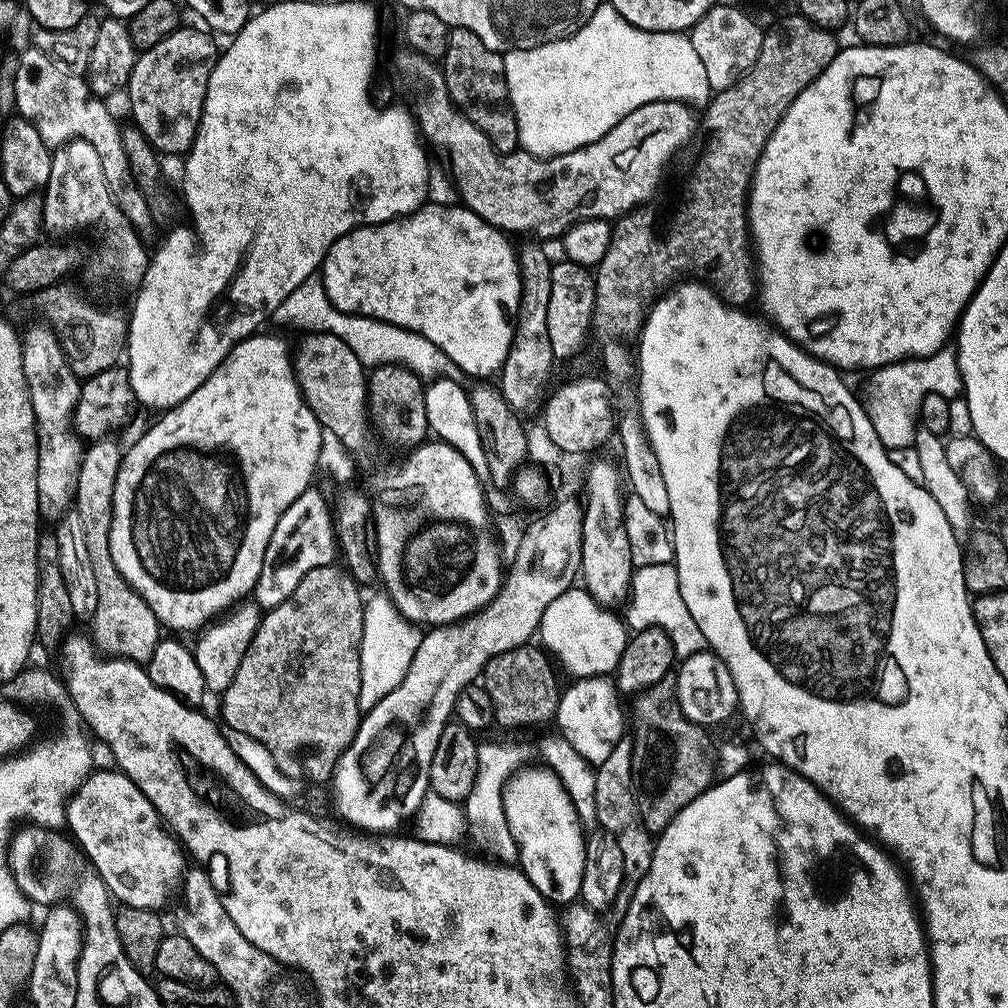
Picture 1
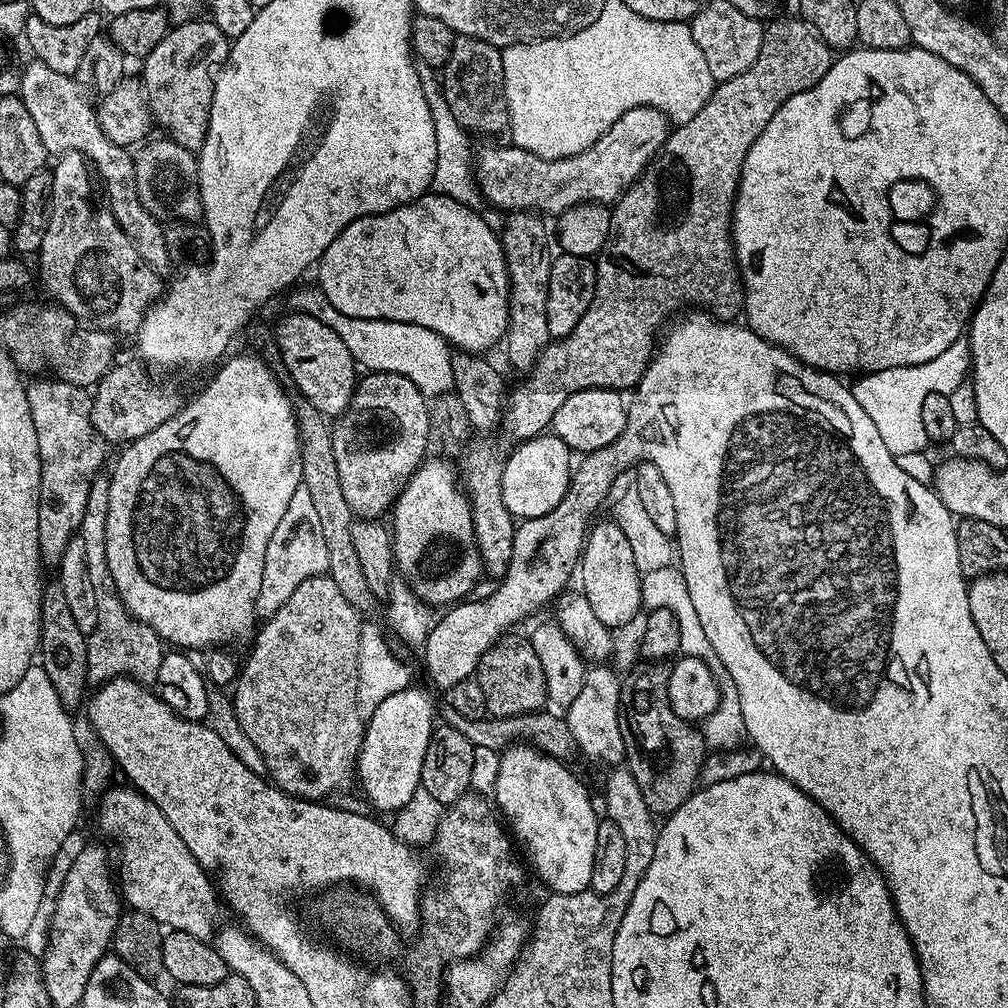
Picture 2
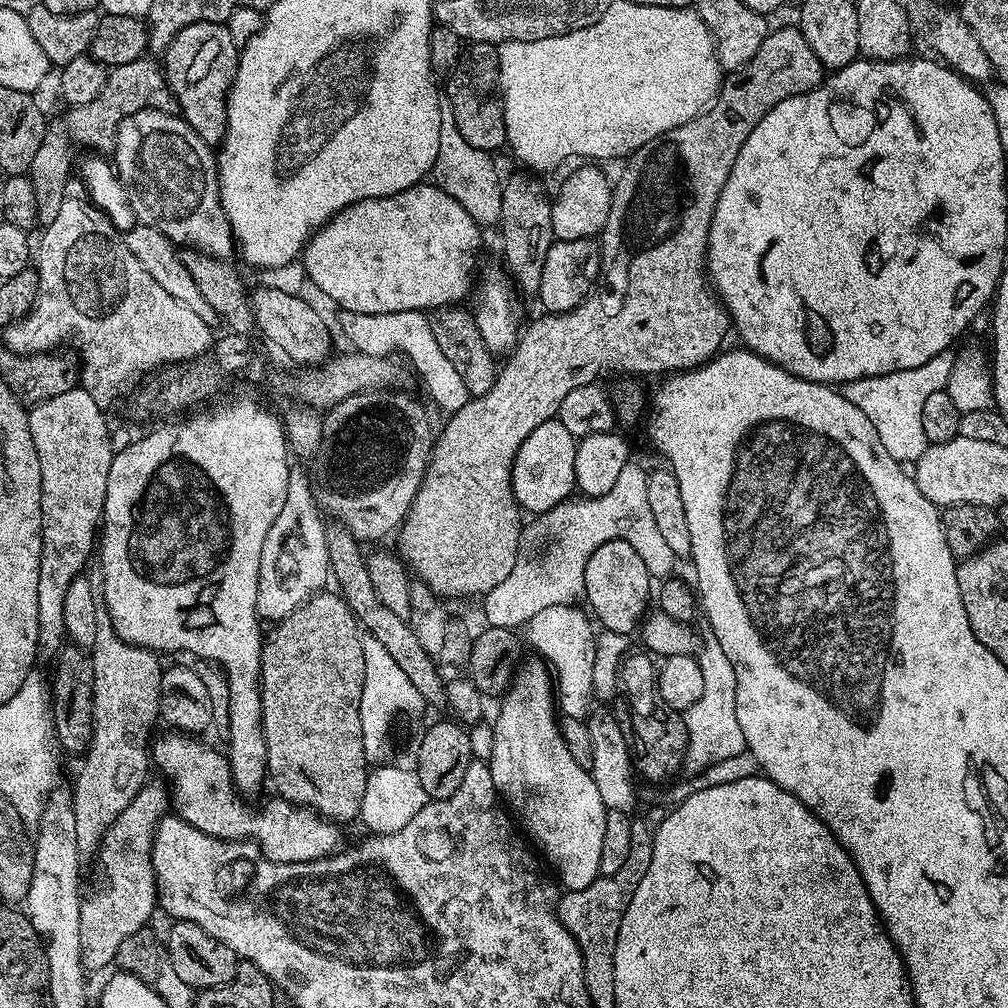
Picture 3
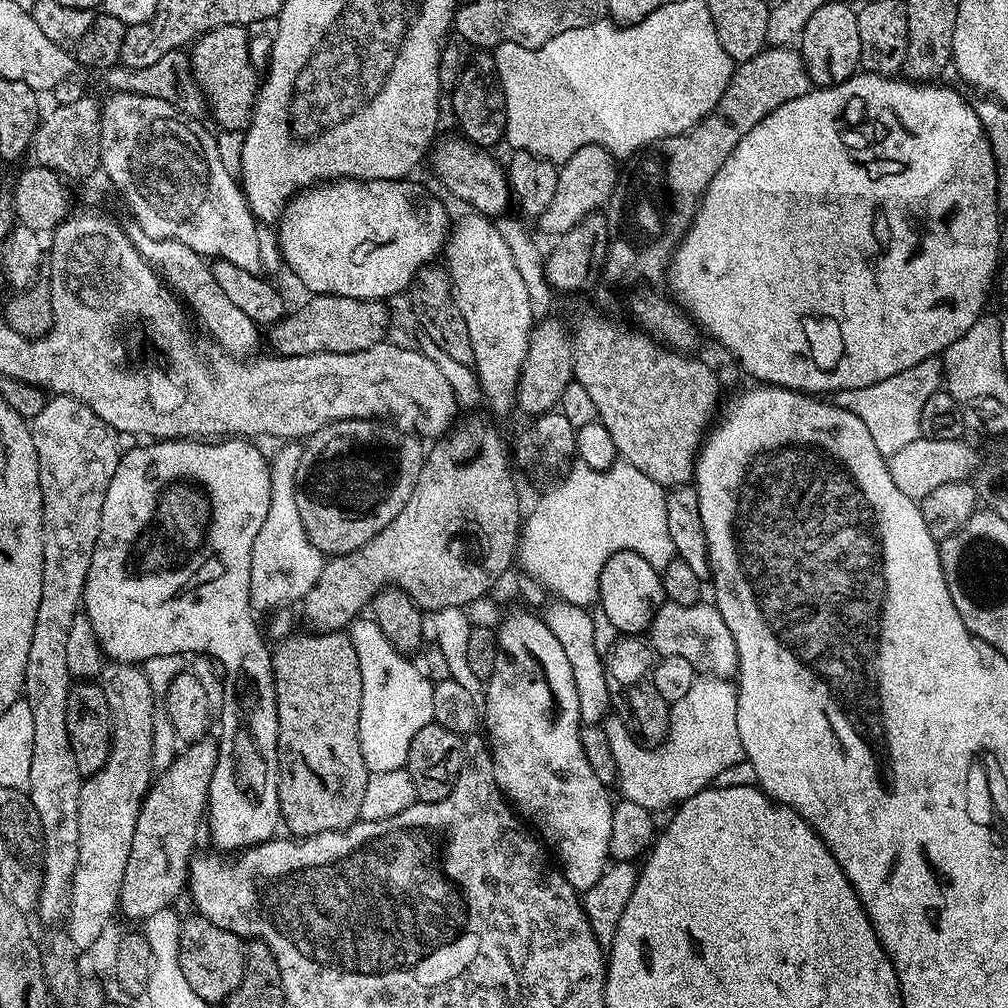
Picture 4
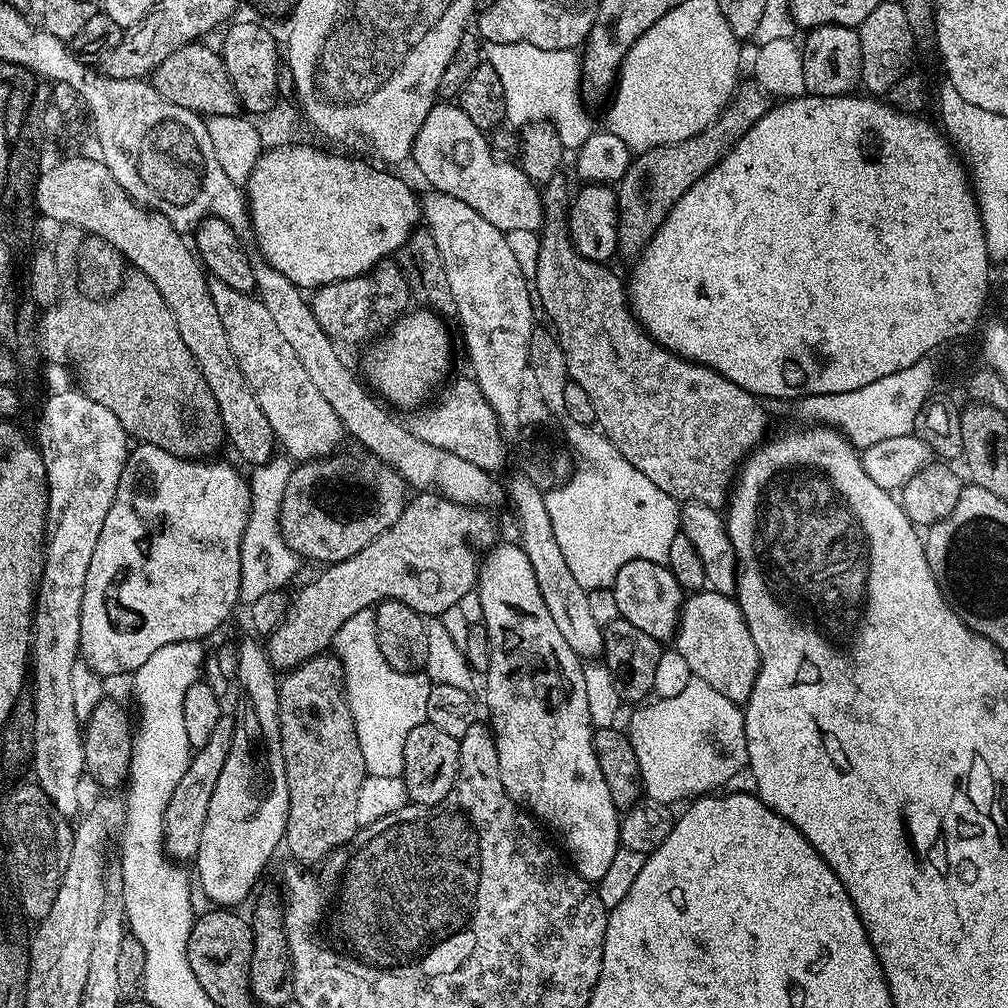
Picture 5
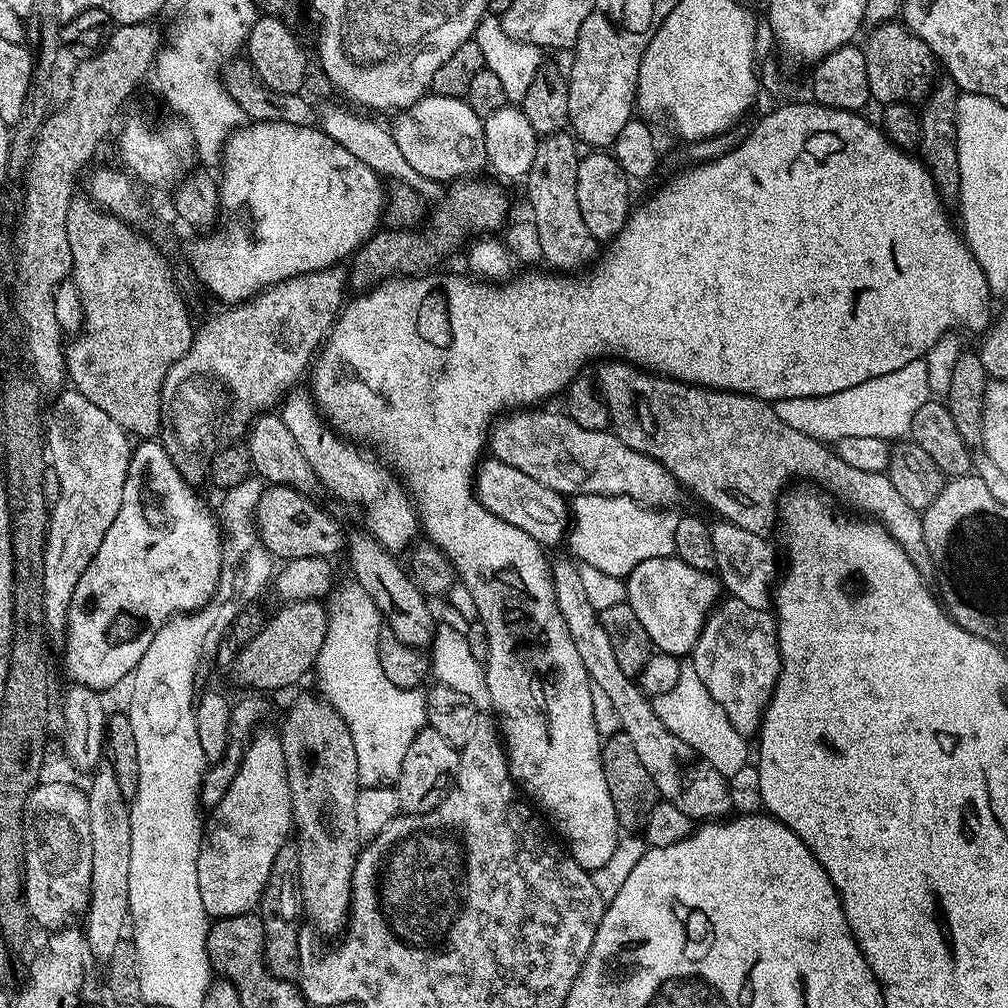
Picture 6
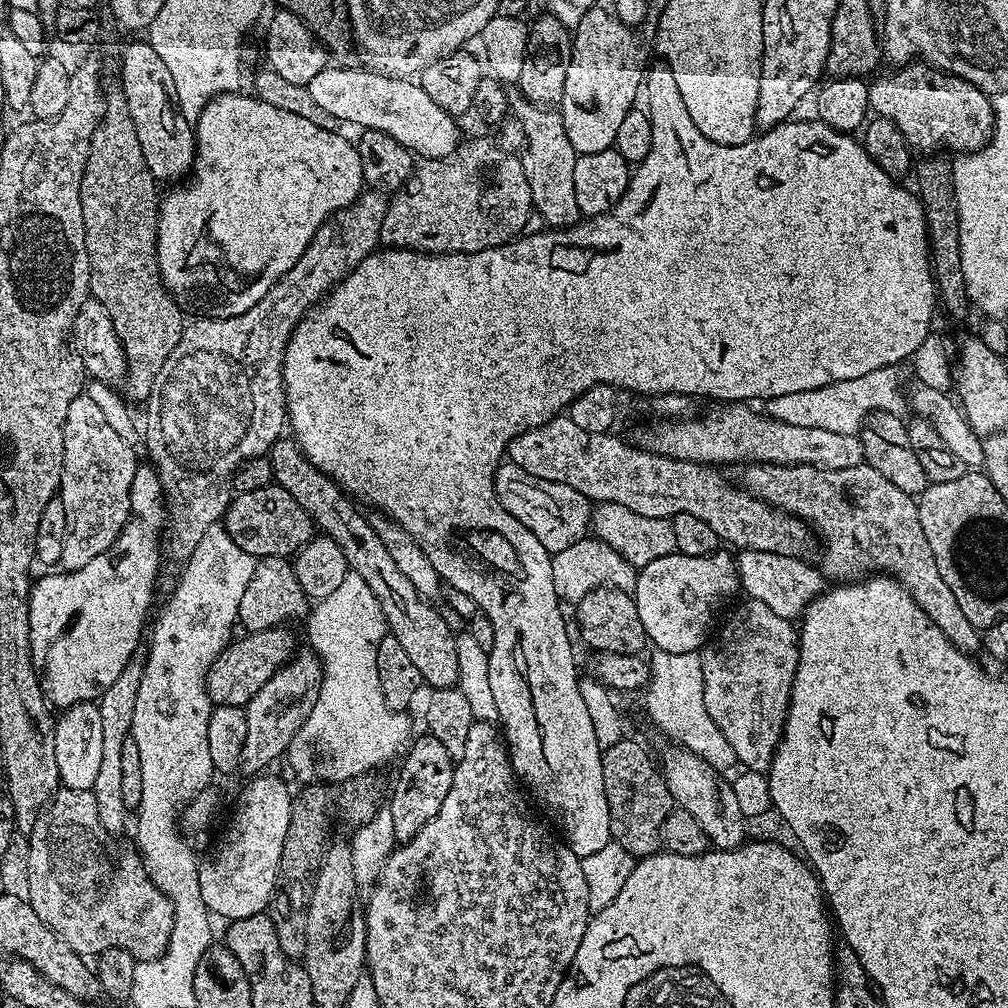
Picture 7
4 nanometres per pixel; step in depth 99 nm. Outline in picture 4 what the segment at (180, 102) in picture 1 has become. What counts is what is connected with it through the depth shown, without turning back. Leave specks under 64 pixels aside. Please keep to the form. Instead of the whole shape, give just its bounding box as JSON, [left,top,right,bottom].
[191,25,261,132]

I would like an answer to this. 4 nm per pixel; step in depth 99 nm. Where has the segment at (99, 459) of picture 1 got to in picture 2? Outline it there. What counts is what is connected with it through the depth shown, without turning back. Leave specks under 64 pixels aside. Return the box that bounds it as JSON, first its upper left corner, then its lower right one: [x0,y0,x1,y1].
[78,474,166,686]

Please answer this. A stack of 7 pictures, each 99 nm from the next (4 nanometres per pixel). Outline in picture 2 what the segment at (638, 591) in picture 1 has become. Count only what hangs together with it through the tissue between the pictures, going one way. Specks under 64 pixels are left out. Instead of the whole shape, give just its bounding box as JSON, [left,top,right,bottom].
[640,566,748,752]

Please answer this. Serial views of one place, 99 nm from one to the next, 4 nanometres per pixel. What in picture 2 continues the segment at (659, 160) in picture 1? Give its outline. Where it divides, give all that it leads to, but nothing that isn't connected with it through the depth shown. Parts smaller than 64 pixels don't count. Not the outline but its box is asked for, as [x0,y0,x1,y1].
[474,108,670,218]

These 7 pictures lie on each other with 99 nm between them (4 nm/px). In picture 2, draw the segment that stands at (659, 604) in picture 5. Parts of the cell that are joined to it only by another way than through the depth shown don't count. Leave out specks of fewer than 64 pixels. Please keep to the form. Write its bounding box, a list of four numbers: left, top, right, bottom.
[578,518,642,630]

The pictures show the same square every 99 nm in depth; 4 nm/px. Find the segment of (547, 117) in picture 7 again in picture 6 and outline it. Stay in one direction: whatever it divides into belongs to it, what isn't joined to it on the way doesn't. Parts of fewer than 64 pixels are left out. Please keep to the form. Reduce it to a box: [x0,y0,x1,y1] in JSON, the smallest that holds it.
[526,131,598,274]

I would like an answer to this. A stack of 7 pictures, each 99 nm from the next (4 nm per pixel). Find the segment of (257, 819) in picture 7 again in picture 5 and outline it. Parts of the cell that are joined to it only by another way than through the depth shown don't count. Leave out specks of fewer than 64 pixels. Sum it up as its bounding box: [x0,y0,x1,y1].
[194,640,290,910]

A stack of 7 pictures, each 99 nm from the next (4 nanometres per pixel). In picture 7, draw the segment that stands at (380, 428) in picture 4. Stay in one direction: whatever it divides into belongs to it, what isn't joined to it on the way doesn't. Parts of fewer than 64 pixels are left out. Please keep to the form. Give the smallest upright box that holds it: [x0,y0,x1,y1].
[222,482,314,557]

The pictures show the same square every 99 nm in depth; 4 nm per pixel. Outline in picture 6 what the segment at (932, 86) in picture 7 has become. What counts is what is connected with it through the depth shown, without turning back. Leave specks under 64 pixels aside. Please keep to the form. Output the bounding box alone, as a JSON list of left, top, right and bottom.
[862,22,934,105]

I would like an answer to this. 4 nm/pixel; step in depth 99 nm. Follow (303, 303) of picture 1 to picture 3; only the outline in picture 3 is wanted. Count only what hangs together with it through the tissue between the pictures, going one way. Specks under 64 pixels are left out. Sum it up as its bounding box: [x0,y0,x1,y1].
[337,309,470,413]

